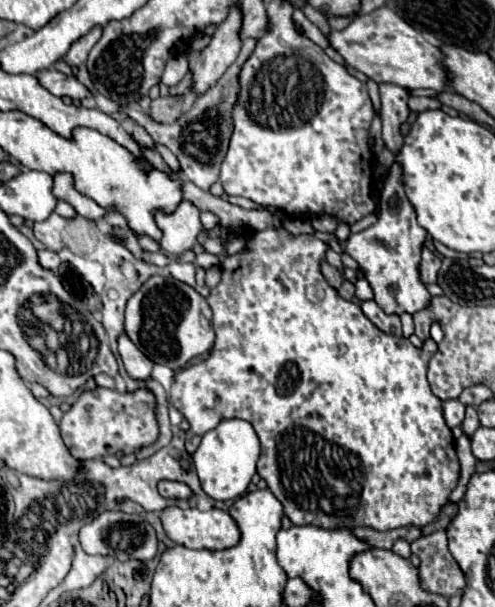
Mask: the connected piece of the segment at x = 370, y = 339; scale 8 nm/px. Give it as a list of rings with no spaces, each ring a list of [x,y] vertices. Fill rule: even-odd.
[[[283,227],[279,229],[265,229],[253,233],[247,247],[241,253],[227,257],[221,263],[221,281],[217,287],[211,289],[207,303],[213,311],[213,329],[215,329],[215,345],[209,355],[201,361],[191,363],[185,369],[179,369],[173,377],[173,385],[169,391],[169,399],[173,401],[175,409],[189,421],[191,429],[187,431],[187,451],[193,453],[201,443],[201,437],[215,429],[225,419],[243,419],[249,421],[255,433],[261,439],[261,459],[257,463],[257,473],[267,481],[269,491],[281,501],[285,515],[295,525],[315,525],[325,529],[335,527],[373,527],[379,531],[397,529],[403,525],[417,525],[425,527],[431,523],[441,507],[449,501],[451,491],[457,487],[459,481],[459,461],[455,453],[455,439],[451,429],[445,425],[441,413],[441,401],[431,393],[427,383],[427,361],[437,351],[433,339],[427,339],[423,349],[415,349],[409,339],[405,337],[389,337],[381,333],[361,311],[359,305],[345,301],[321,275],[319,261],[325,259],[327,245],[313,235],[291,235]]]

